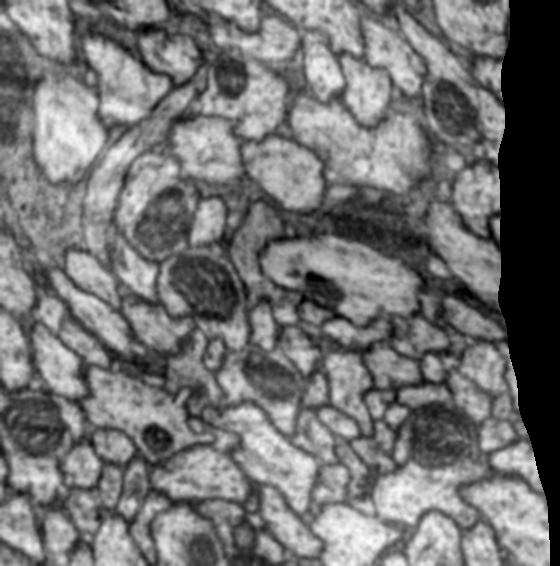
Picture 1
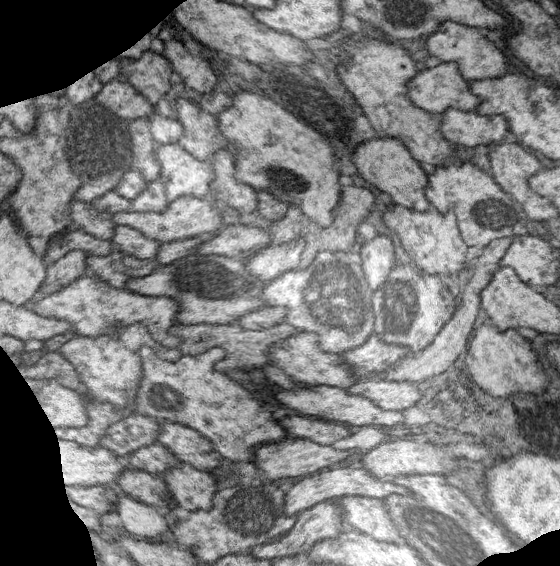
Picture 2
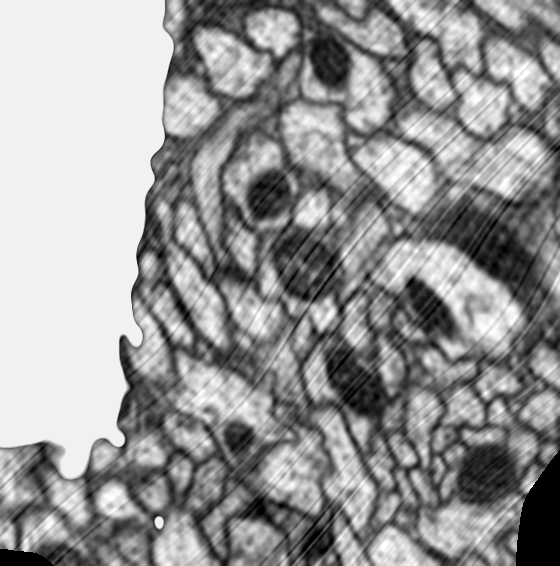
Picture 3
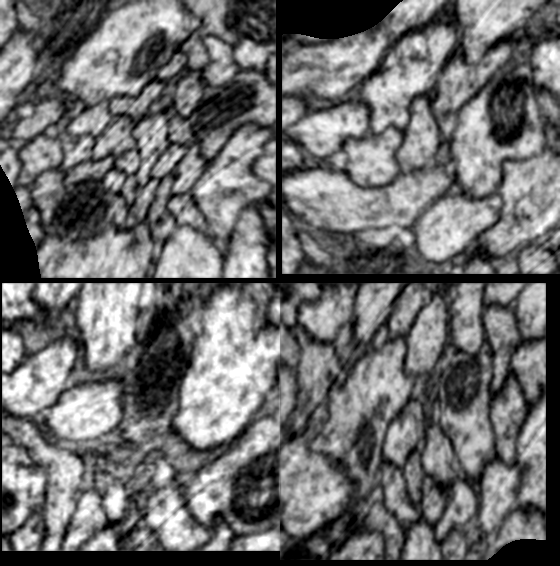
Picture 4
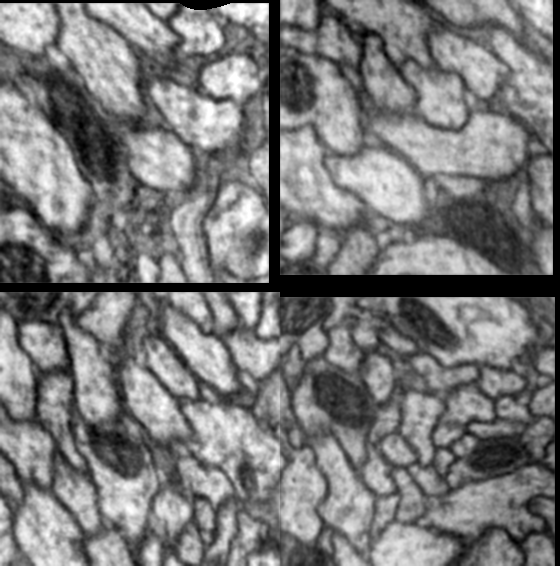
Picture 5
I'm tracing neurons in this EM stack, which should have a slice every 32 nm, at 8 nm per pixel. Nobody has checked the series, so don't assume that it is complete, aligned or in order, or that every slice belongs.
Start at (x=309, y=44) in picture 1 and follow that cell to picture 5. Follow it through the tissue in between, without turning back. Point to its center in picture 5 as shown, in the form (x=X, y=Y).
(x=383, y=84)

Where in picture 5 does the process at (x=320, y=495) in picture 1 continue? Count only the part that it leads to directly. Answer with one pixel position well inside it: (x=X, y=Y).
(x=386, y=509)

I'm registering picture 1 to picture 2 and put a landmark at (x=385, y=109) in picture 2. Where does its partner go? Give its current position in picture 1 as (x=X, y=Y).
(x=361, y=162)

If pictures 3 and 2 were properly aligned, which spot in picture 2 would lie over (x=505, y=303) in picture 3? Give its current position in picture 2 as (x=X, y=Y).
(x=260, y=106)

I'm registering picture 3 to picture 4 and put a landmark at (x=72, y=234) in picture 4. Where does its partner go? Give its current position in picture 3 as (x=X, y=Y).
(x=491, y=494)

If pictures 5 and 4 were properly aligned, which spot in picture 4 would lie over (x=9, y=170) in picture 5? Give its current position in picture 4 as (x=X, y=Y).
(x=260, y=382)

